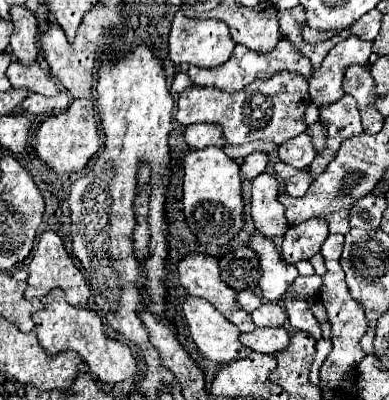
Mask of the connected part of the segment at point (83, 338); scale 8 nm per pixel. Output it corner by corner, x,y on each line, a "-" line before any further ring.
53,289
45,297
45,309
37,311
31,315
35,323
35,333
41,341
41,347
49,355
57,355
63,351
75,351
83,357
83,361
89,365
89,373
99,379
101,383
119,383
125,381
135,373
135,357
131,355
131,349
125,347
123,343
111,339
105,333
105,327
95,311
83,309
83,307
73,307
63,299
61,289

